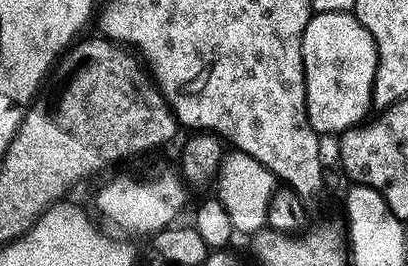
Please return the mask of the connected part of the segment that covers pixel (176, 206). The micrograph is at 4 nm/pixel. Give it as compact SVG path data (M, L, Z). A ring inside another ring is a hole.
M176 170L165 171L162 175L157 175L154 179L143 179L136 183L133 179L117 179L103 188L97 195L97 211L114 227L117 231L122 231L122 236L148 235L153 237L160 231L165 231L178 222L177 219L185 211L185 206L189 203L190 188L184 178Z

